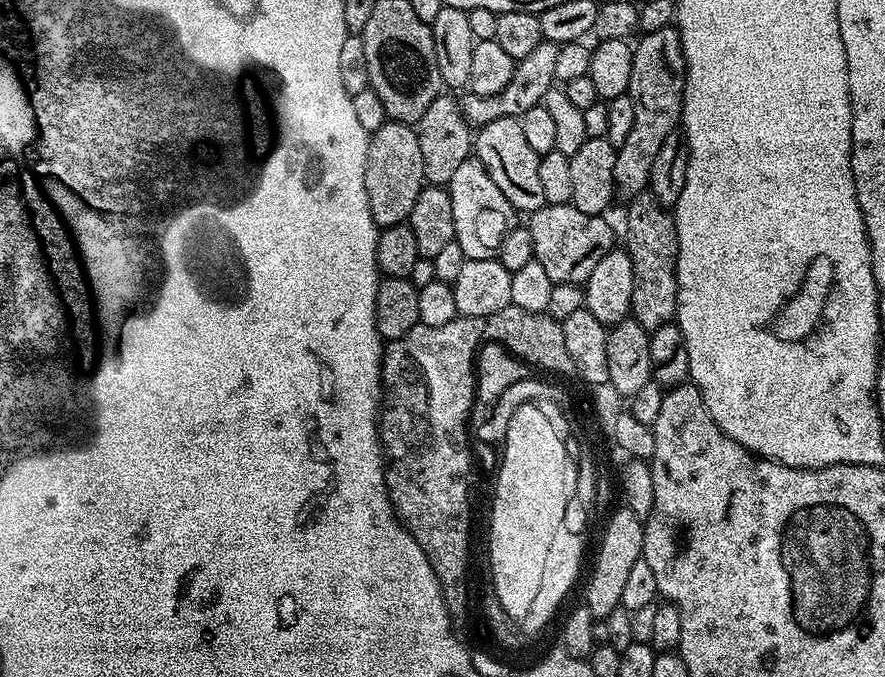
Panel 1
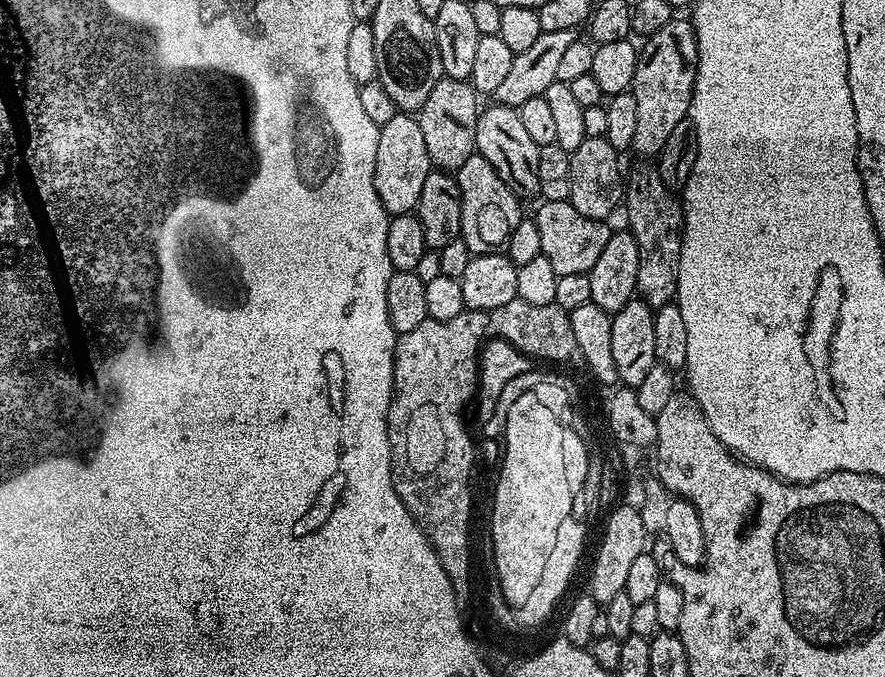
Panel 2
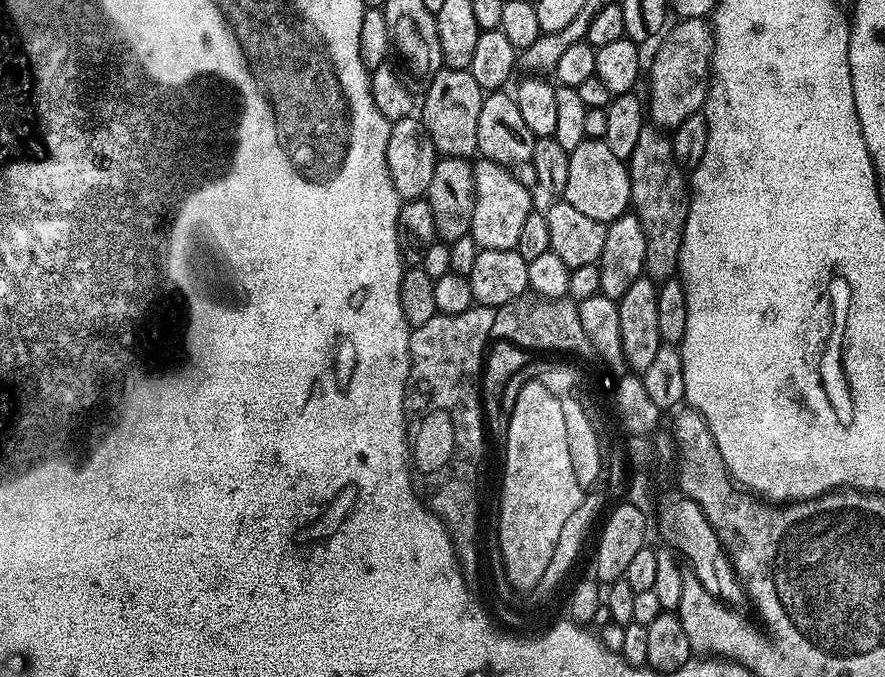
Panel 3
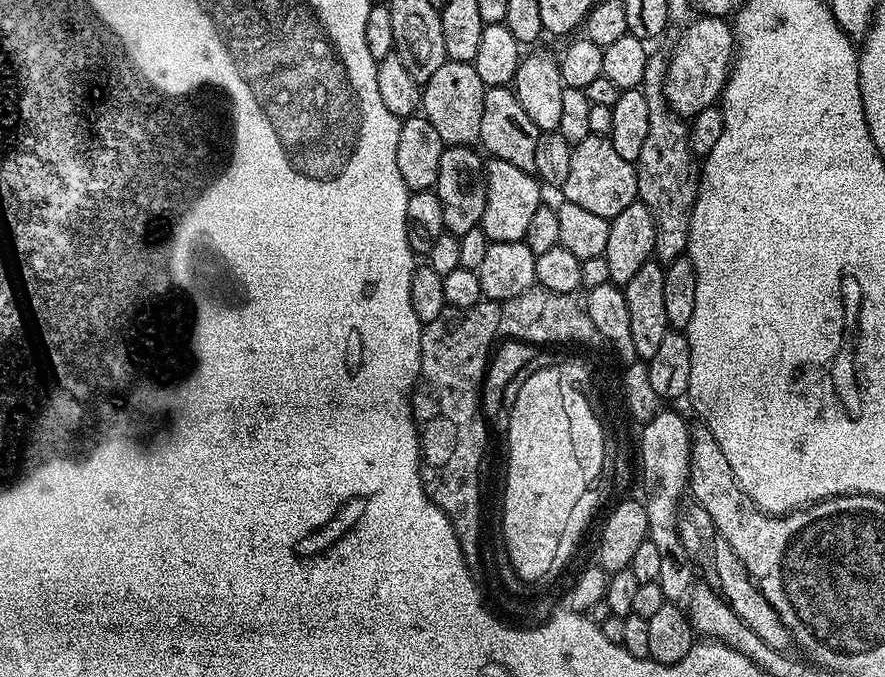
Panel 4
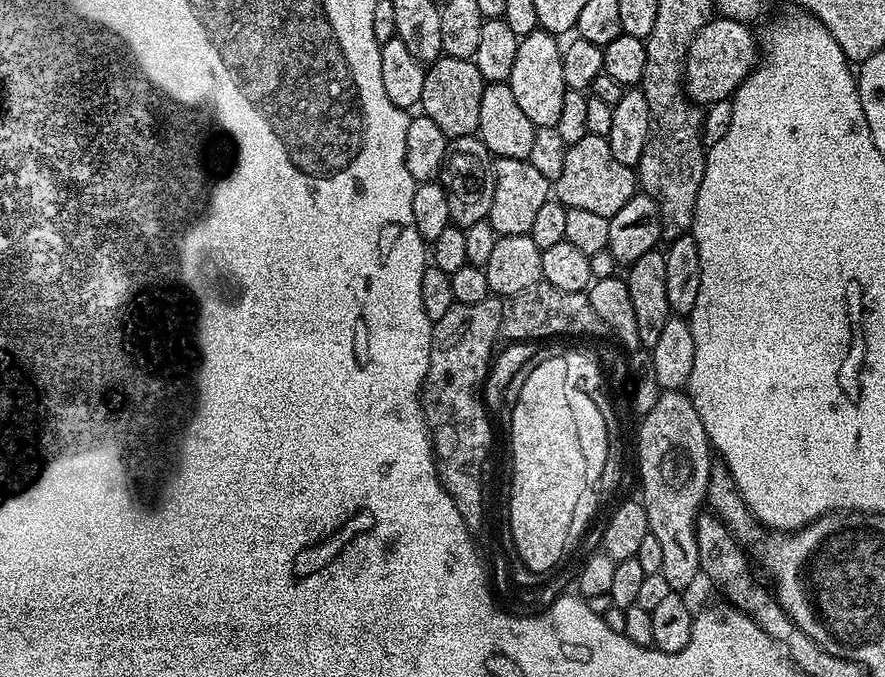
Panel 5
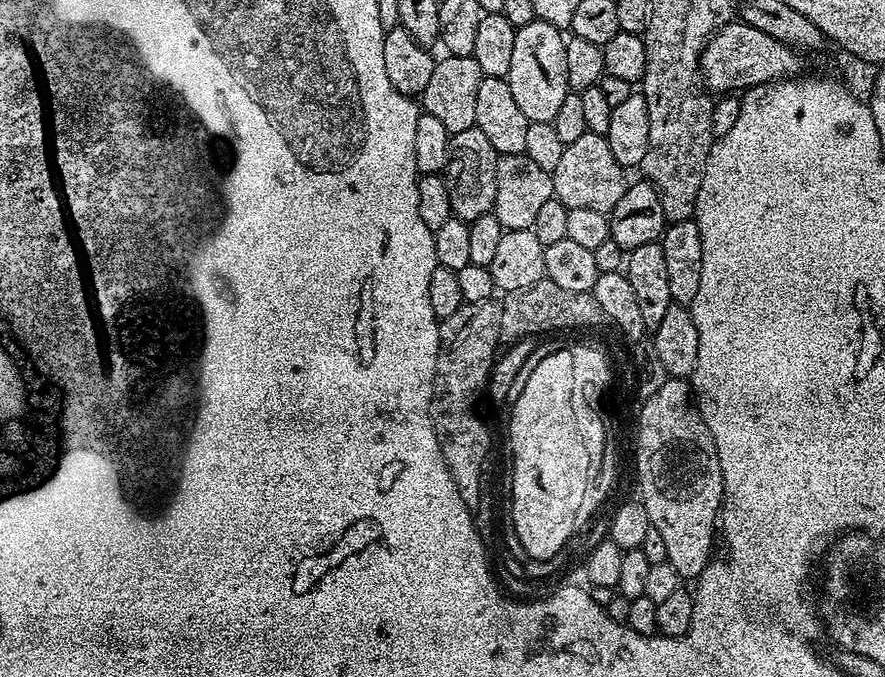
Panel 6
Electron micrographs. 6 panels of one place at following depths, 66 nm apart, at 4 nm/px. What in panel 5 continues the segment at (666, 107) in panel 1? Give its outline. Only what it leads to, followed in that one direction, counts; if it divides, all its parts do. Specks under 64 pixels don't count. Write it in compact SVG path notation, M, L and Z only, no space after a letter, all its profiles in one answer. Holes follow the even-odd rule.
M713 18L698 30L698 34L690 42L688 56L684 59L684 91L688 99L701 106L714 105L719 100L727 100L735 92L736 87L751 74L758 63L758 40L752 37L753 29L737 20Z

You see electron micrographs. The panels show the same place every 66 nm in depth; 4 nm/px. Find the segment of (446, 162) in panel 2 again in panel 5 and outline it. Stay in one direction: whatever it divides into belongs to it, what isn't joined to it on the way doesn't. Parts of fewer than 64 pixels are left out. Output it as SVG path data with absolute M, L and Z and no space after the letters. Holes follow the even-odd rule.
M441 55L440 59L431 61L430 67L425 71L419 107L423 115L438 122L438 130L442 130L442 134L449 138L471 136L480 126L478 109L482 106L482 90L485 83L475 59L463 60Z

